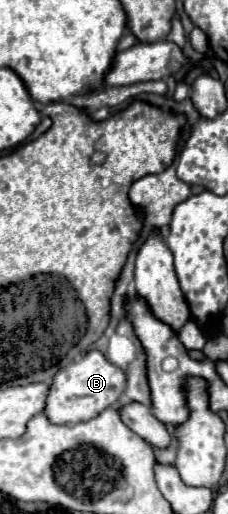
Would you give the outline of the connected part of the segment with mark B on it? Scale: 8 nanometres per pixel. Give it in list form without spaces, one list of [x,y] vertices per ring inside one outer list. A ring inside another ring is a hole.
[[[91,349],[79,361],[73,361],[71,365],[67,365],[55,373],[53,383],[49,385],[47,405],[45,405],[43,413],[55,425],[93,419],[95,415],[99,415],[99,411],[103,411],[105,407],[111,407],[119,401],[125,383],[127,383],[125,371],[119,369],[117,365],[109,363],[101,351]]]

